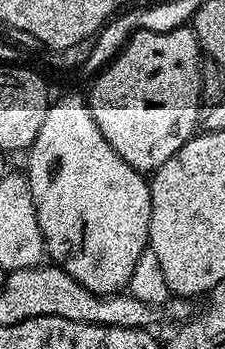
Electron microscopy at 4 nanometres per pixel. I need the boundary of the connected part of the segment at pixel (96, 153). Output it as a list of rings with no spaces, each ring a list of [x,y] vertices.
[[[83,97],[53,101],[30,149],[32,155],[26,177],[36,205],[47,257],[59,264],[67,274],[74,276],[74,280],[78,280],[78,284],[90,292],[121,293],[129,285],[138,258],[148,248],[152,195],[149,179],[141,171],[126,164],[126,160],[122,160],[122,156],[118,156],[118,152],[106,144],[106,136],[98,132],[92,109]]]

